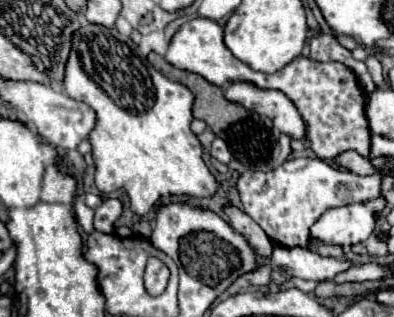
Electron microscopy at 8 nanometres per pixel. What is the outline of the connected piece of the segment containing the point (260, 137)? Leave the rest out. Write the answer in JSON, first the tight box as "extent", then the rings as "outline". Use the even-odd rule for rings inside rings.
{"extent":[148,52,274,168],"outline":[[[150,52],[148,54],[148,62],[154,68],[158,68],[158,72],[162,72],[166,78],[170,78],[174,82],[180,82],[180,84],[186,84],[190,88],[190,92],[194,92],[194,96],[196,96],[196,100],[194,100],[194,118],[204,120],[212,128],[212,132],[216,136],[220,136],[222,140],[226,140],[228,142],[228,148],[230,148],[230,152],[232,152],[232,156],[236,160],[240,160],[242,164],[246,164],[250,168],[258,168],[258,166],[270,162],[272,148],[274,148],[274,136],[264,126],[264,122],[260,120],[260,116],[256,112],[250,112],[250,110],[242,108],[240,104],[234,104],[234,102],[226,100],[222,88],[206,82],[198,74],[192,74],[192,72],[186,72],[186,70],[180,70],[180,68],[174,68],[170,62],[166,62],[156,52]]]}

